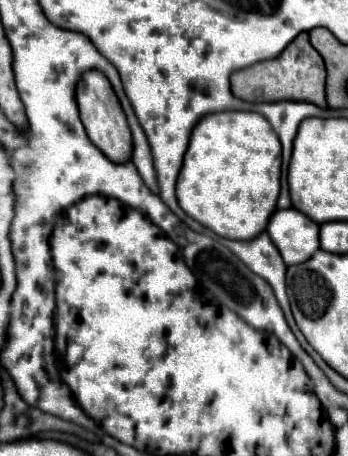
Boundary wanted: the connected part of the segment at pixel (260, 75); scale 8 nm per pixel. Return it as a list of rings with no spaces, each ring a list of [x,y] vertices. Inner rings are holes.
[[[300,33],[276,59],[260,61],[250,67],[244,67],[240,71],[234,71],[230,75],[232,93],[244,101],[308,101],[318,107],[326,107],[324,97],[324,81],[326,81],[326,69],[320,53],[310,45],[308,33]],[[302,63],[302,65],[298,65]],[[314,63],[314,65],[308,65]]]

